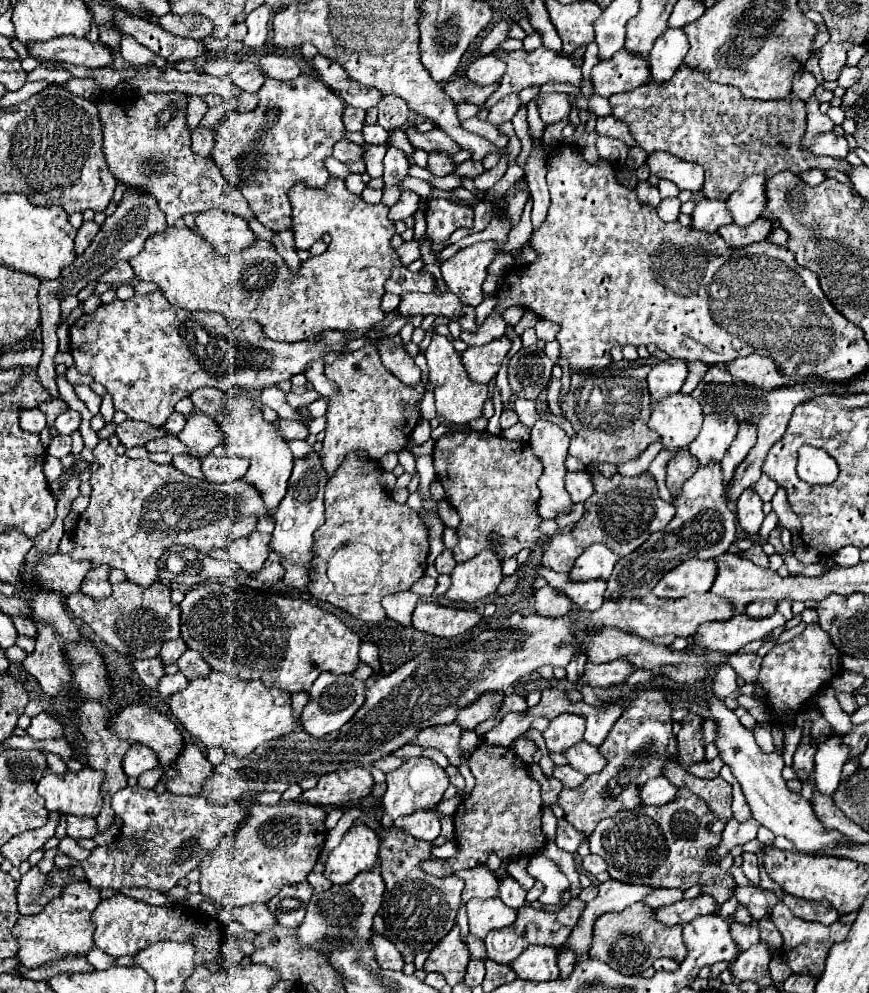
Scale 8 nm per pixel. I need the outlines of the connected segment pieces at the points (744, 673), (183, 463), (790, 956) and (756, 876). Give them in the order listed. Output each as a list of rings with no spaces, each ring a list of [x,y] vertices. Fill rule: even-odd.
[[[736,653],[736,655],[726,655],[730,659],[730,665],[734,667],[734,671],[746,681],[746,683],[756,683],[758,679],[758,671],[762,665],[762,659],[756,653]]]
[[[176,455],[172,459],[172,465],[182,471],[184,475],[190,475],[190,477],[196,477],[196,479],[204,479],[204,473],[200,469],[200,459],[198,457],[188,457],[188,455]]]
[[[778,903],[770,915],[770,919],[774,921],[774,925],[778,927],[782,939],[784,939],[784,957],[788,959],[790,967],[794,973],[814,973],[814,975],[820,975],[824,971],[824,961],[826,961],[826,955],[828,955],[828,949],[832,943],[838,943],[838,941],[844,941],[848,931],[850,931],[850,925],[844,925],[844,923],[832,923],[828,927],[824,927],[822,923],[804,923],[802,919],[798,919],[796,915],[792,915],[792,911],[784,905],[784,903]]]
[[[744,853],[742,857],[744,857],[742,871],[744,871],[746,879],[748,879],[754,887],[758,887],[758,885],[760,885],[760,871],[758,871],[758,859],[756,854]]]

